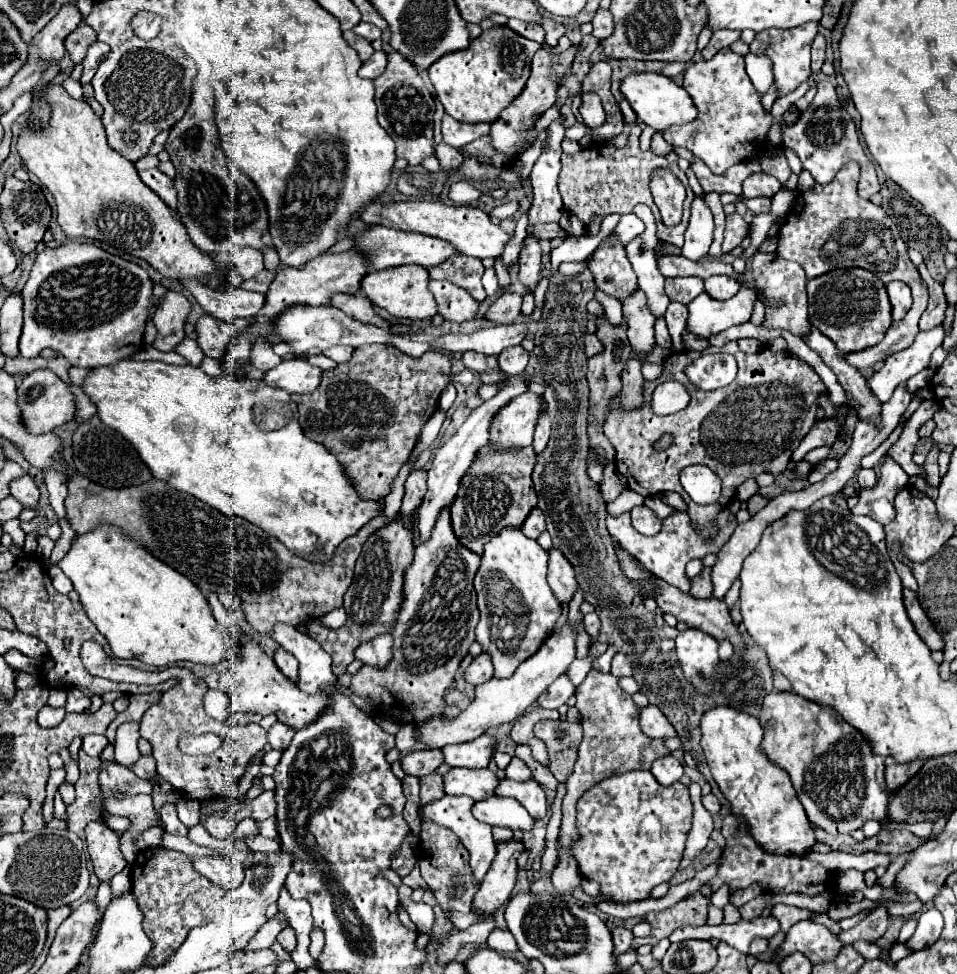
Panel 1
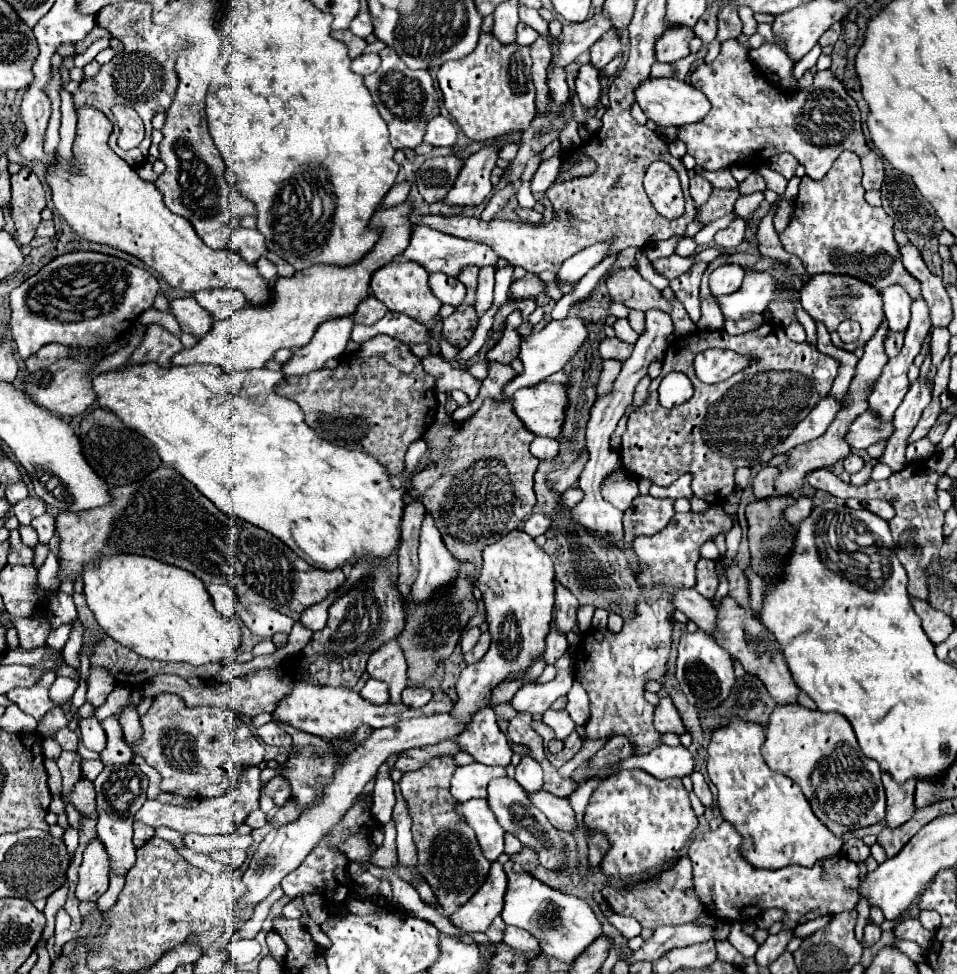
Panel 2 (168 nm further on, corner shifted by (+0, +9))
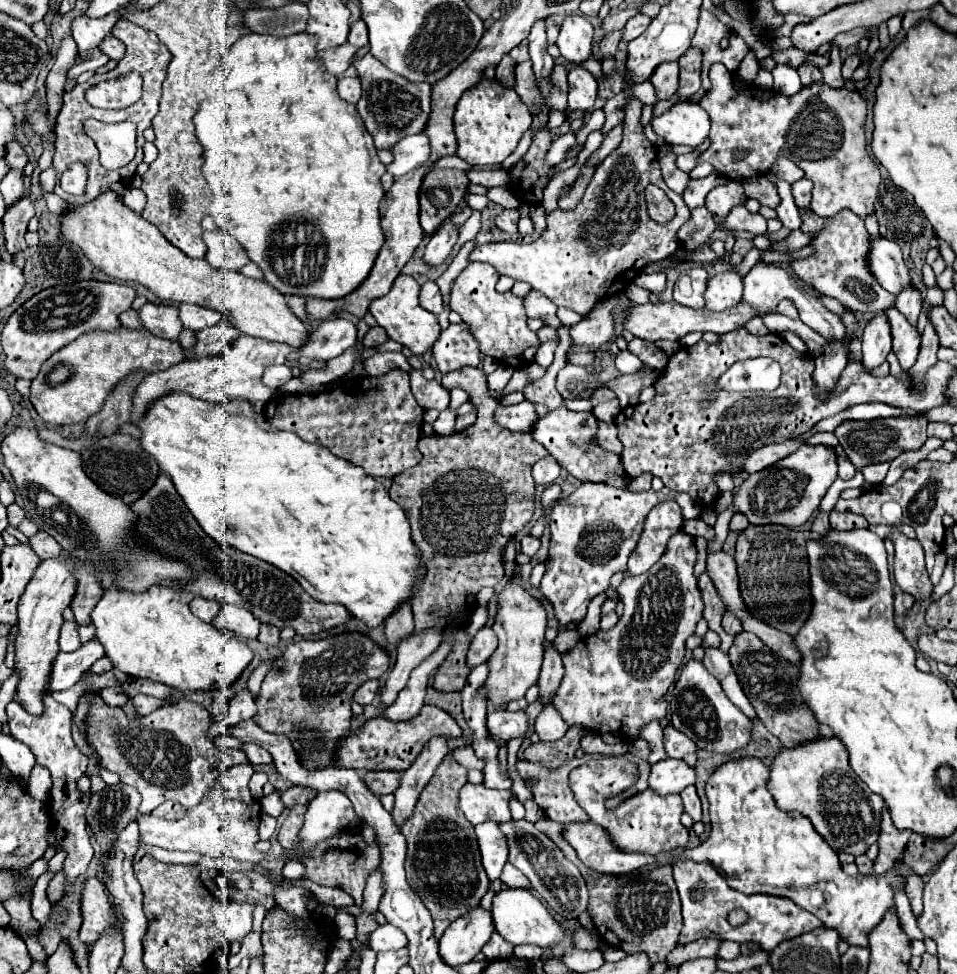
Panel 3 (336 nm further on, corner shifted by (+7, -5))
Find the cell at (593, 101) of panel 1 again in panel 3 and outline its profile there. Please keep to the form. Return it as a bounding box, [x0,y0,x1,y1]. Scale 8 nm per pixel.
[569,68,597,110]

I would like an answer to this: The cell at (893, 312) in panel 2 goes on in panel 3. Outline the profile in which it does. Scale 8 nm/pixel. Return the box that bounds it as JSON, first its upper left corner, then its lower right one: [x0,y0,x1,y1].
[887,310,921,372]

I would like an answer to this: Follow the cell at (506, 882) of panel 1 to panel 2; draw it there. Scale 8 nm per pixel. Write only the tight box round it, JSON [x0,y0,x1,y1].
[450,862,506,932]

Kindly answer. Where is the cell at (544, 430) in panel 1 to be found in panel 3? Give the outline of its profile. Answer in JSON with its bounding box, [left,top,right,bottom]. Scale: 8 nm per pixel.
[533,456,561,486]

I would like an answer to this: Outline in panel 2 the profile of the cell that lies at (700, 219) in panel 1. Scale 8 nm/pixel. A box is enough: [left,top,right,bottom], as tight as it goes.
[690,176,712,210]

